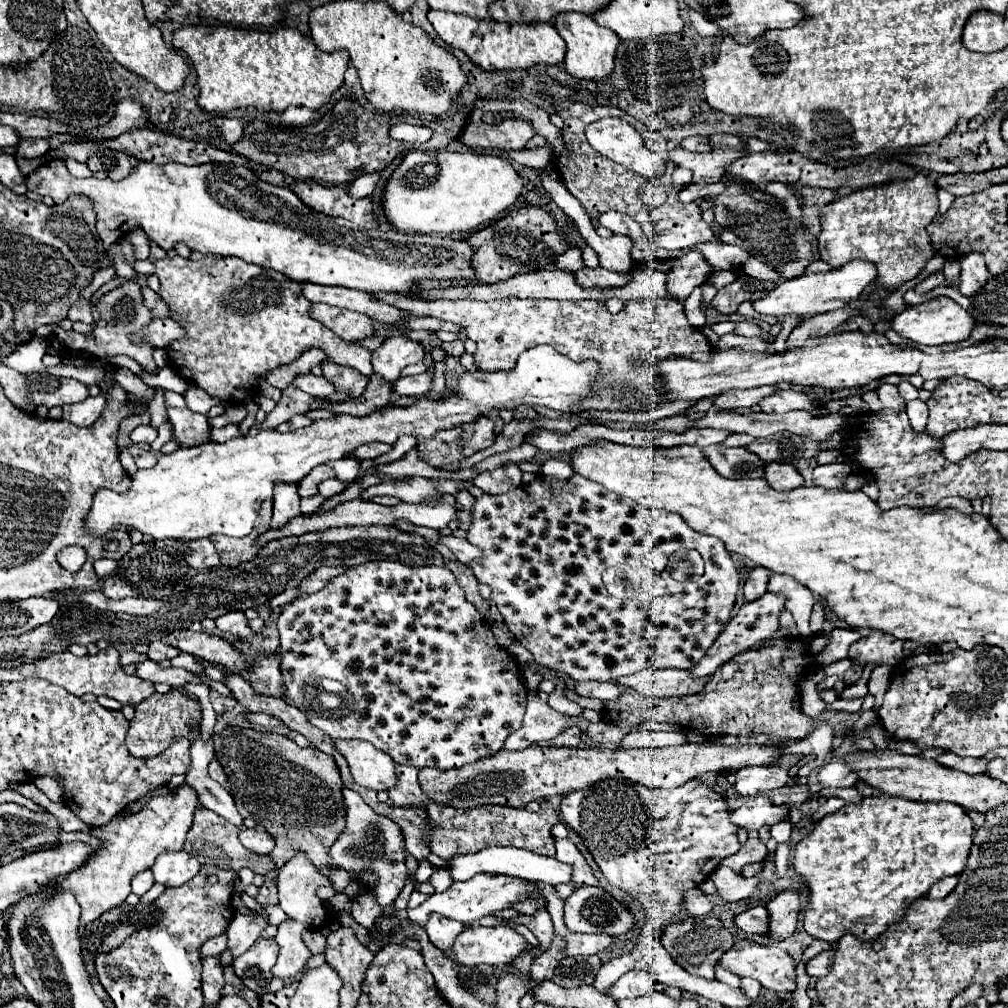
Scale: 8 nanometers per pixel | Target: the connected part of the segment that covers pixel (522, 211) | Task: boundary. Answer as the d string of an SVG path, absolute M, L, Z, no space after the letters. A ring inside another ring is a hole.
M538 206L522 207L509 212L507 216L495 220L487 228L475 232L467 240L475 248L473 266L477 272L479 284L483 282L501 282L515 274L535 272L541 268L553 268L559 254L569 246L559 234L557 224L543 208ZM539 216L543 216L539 220Z

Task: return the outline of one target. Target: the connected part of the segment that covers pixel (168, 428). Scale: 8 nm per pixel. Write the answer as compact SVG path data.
M170 422L163 423L158 428L158 437L157 439L151 444L151 449L157 452L160 451L161 447L168 441L171 440L171 435L173 432L173 428Z

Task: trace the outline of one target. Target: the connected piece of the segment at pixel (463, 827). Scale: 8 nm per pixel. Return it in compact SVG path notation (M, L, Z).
M547 800L541 802L541 808L537 812L529 812L525 808L511 808L511 806L493 806L493 804L467 808L467 810L431 804L425 810L433 826L431 852L441 856L443 860L449 860L455 854L479 852L489 846L515 846L543 856L555 854L555 846L553 846L555 840L549 828L559 822L559 814Z

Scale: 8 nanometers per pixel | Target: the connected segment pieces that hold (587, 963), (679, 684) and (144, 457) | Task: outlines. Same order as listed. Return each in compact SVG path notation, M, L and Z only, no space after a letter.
M579 956L579 958L563 958L557 966L553 982L563 988L579 988L583 984L593 984L595 974L601 968L599 956Z
M641 670L631 676L623 676L617 682L623 688L633 688L645 696L653 698L671 698L671 696L687 696L699 694L711 676L695 678L691 670Z
M132 444L128 450L131 452L131 455L139 469L153 468L153 466L157 464L157 456L155 456L153 452L141 450L139 447L136 447L135 444Z

